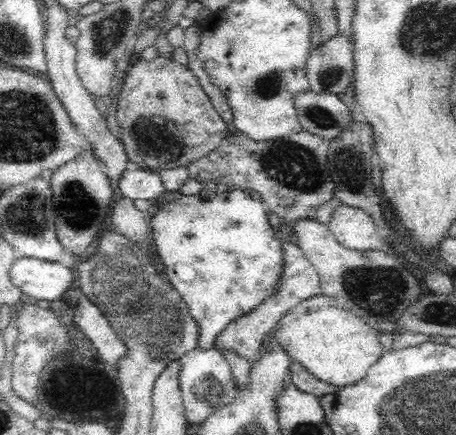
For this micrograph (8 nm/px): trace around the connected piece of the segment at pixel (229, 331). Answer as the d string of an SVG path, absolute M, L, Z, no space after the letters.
M283 242L283 262L280 267L282 267L282 272L280 272L279 284L275 294L264 299L254 311L250 311L247 315L228 323L226 328L216 336L212 344L214 348L222 353L230 351L234 355L244 357L252 364L252 362L260 360L264 350L262 344L264 336L272 335L275 326L281 318L284 318L285 313L291 311L301 301L321 295L320 278L317 270L304 256L301 248L296 243Z

